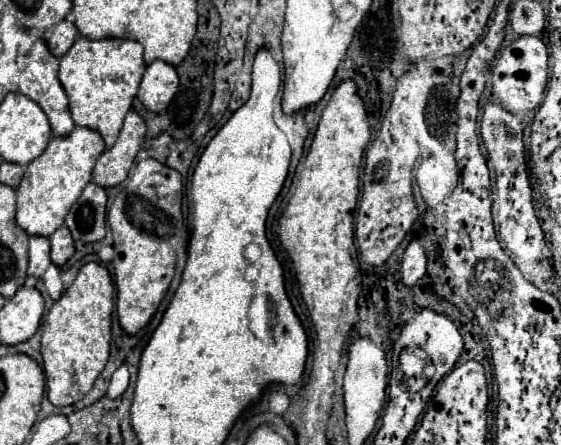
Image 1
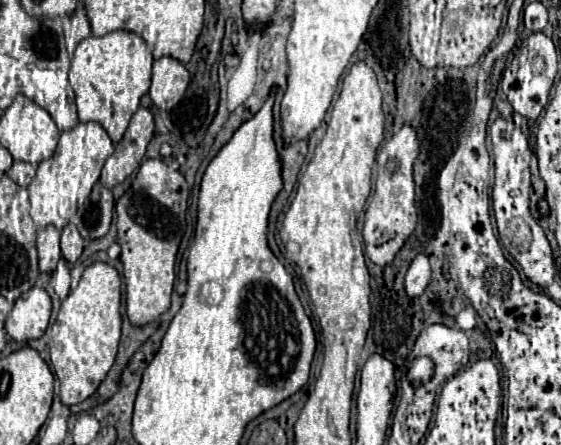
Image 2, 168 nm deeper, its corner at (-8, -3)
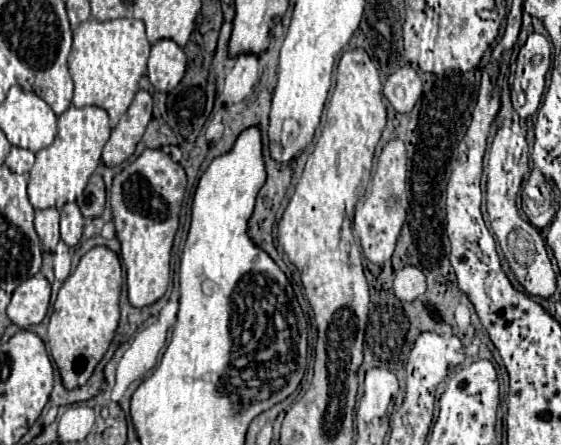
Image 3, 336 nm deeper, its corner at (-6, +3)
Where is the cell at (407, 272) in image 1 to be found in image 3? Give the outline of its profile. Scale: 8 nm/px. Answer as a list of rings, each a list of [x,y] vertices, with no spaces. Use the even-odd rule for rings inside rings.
[[[406,266],[396,274],[394,294],[400,302],[412,302],[412,300],[424,296],[424,292],[426,292],[426,278],[418,268]]]

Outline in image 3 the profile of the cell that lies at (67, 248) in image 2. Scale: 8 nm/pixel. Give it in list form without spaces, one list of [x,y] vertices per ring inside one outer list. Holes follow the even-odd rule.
[[[68,202],[60,208],[60,238],[74,248],[82,236],[82,226],[84,226],[84,216],[78,208],[76,202]]]

